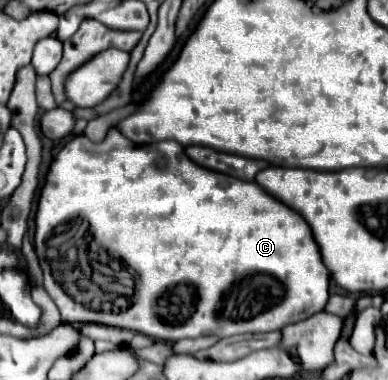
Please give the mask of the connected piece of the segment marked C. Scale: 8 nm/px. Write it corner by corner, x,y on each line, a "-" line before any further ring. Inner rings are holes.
110,128
106,140
98,142
98,144
90,142
86,136
72,138
58,152
58,156
52,160
52,164
48,168
46,184
42,186
40,198
38,198
34,224
36,224
34,248
36,248
36,254
38,254
40,266
44,270
44,288
50,294
50,298
56,302
56,306
62,314
62,320
66,324
96,322
96,324
106,324
106,326
140,326
140,328
126,328
126,330
134,330
134,332
146,334
154,340
172,344
172,342
178,342
182,338
198,338
198,336
228,338
228,336
244,334
244,332
256,334
256,332
280,330
286,324
300,322
300,320
304,320
304,318
308,318
316,312
322,312
326,302
328,302
328,282
330,282
328,270
326,270
326,266
322,266
322,258
320,258
318,246
312,238
312,232
310,232
308,224
296,212
292,212
288,206
284,206
282,202
278,202
276,198
266,194
260,186
256,186
256,182
244,182
244,180
238,180
238,178
228,178
226,174
216,174
212,170
204,170
202,166
196,166
184,154
184,148
178,142
172,142
172,140
136,146
134,142
124,138
116,128
-
92,236
94,236
96,244
100,244
112,258
106,252
104,252
104,258
102,258
102,254
100,254
102,250
100,250
100,246
94,244
-
122,262
126,266
130,266
134,270
134,274
138,276
136,284
134,284
132,270
128,270
-
46,268
50,268
50,274
52,274
54,282
46,282
-
76,302
84,304
84,308
90,308
90,310
78,310

